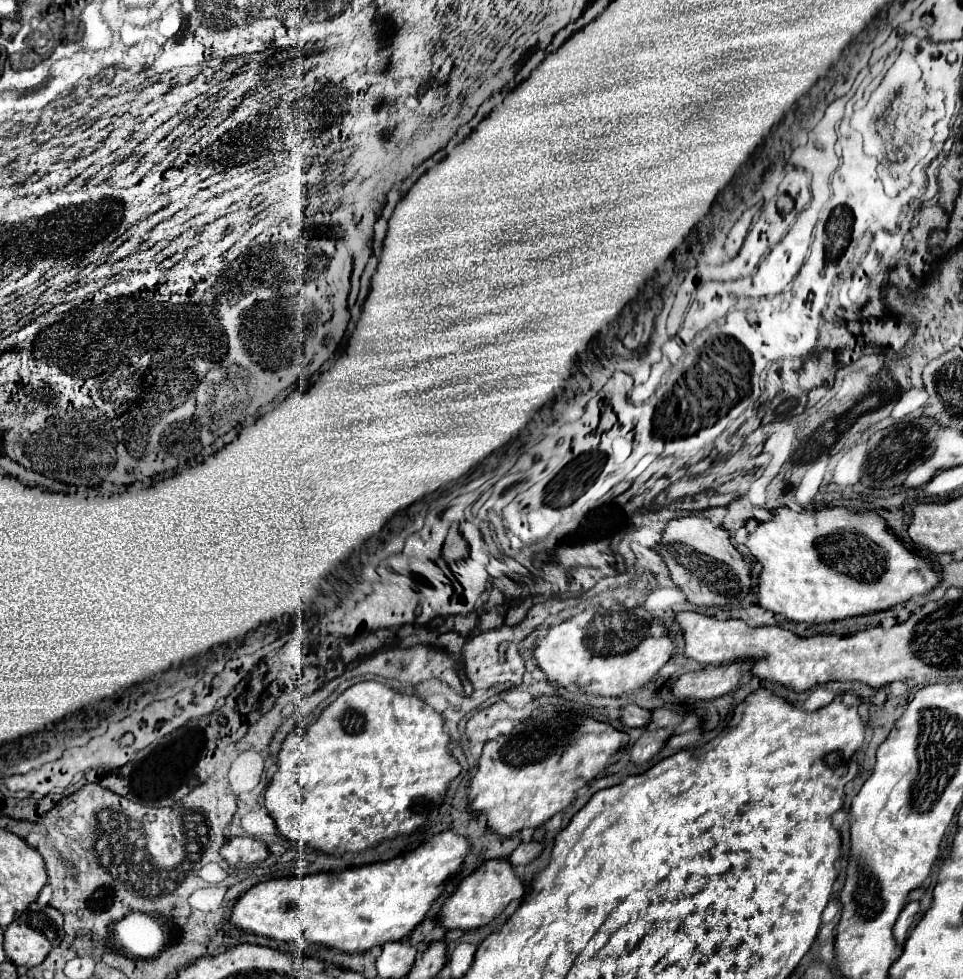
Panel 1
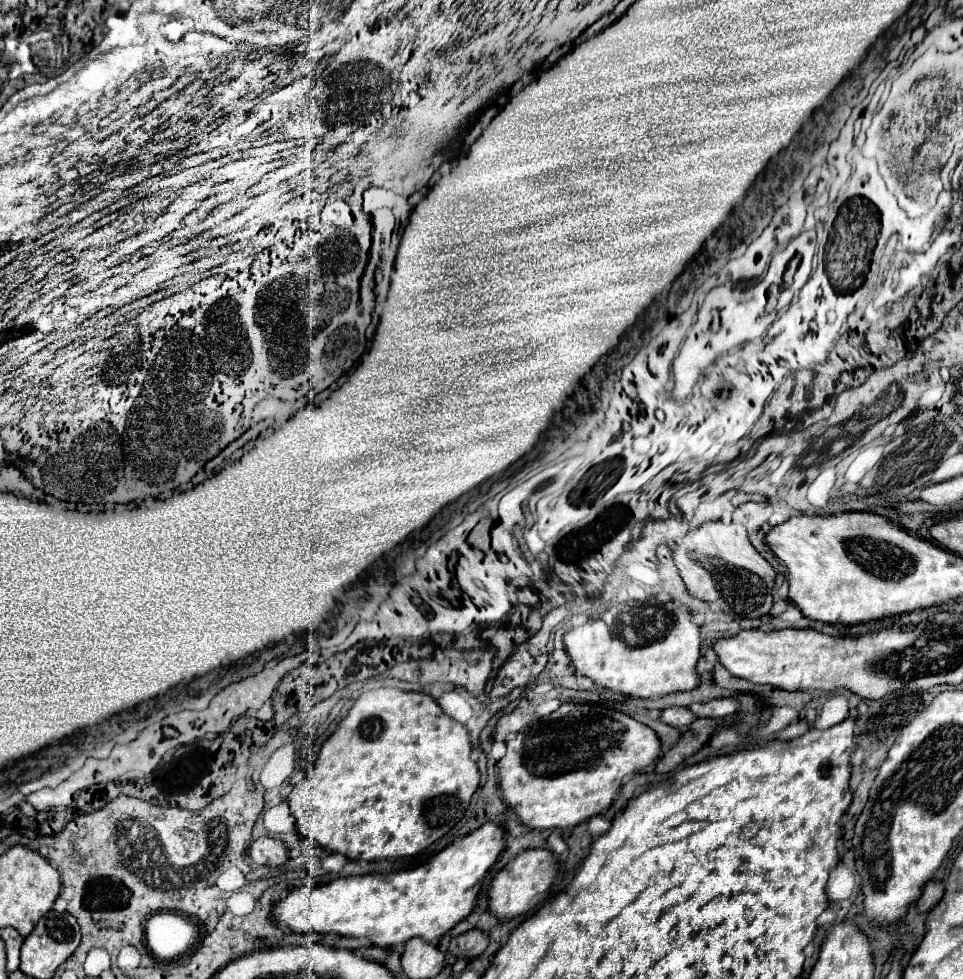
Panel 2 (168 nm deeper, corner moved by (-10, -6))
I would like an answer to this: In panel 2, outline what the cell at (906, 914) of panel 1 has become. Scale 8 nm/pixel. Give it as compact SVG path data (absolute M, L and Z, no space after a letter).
M929 881L927 887L923 889L917 907L927 907L927 905L937 905L943 897L943 883L941 881Z

